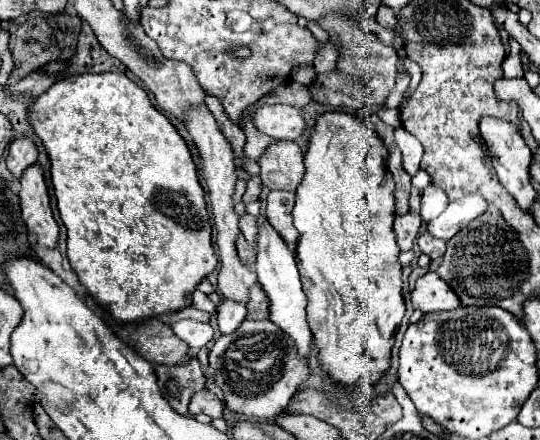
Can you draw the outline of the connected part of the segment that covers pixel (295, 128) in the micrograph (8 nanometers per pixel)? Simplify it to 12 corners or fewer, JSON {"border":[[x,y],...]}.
{"border":[[261,106],[255,128],[275,140],[297,140],[305,128],[301,110]]}

